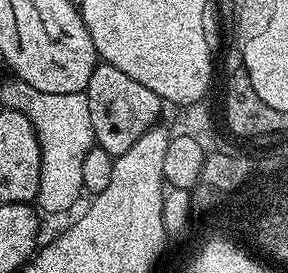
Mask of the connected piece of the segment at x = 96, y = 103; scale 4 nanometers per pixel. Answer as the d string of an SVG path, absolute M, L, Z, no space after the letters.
M102 62L96 63L93 74L89 74L86 93L95 144L105 149L112 158L125 154L125 150L129 150L129 146L133 146L141 134L156 127L158 120L155 119L158 118L159 111L165 108L164 101L153 94L153 90L141 86L141 82L136 82L129 78L129 74L117 70L117 66Z

